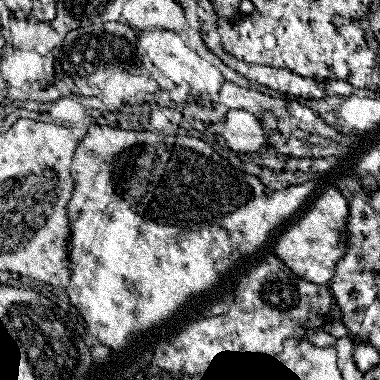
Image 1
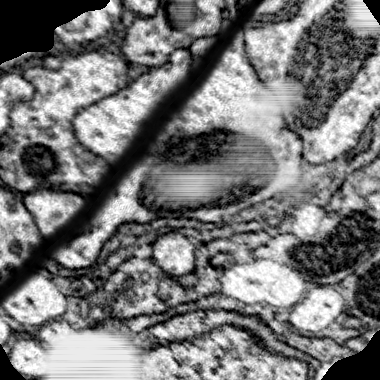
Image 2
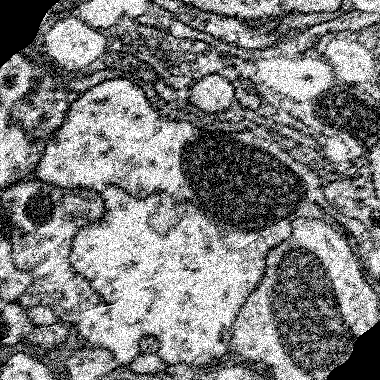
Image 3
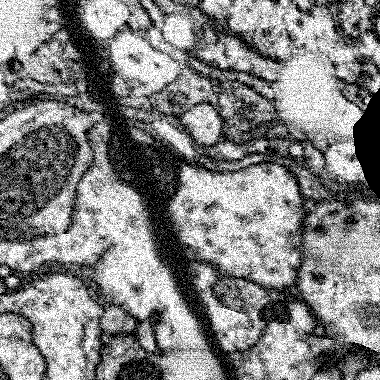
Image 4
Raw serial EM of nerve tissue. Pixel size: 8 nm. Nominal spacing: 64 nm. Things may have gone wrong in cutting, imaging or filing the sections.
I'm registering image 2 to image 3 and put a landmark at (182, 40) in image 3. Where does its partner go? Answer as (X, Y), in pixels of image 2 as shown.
(139, 312)

